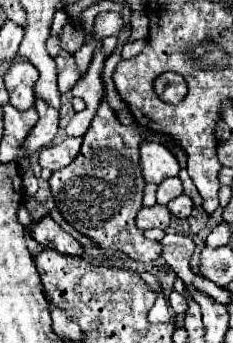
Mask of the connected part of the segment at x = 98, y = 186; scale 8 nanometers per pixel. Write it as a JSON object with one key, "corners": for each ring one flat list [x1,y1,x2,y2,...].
{"corners":[[103,95,103,99,101,99,101,103,99,103,99,107,97,107,97,113,95,113,95,117,93,117,93,121,91,121,91,127,87,129,87,133,83,135,83,145,81,145,81,151,79,151,79,155,73,159,73,163,71,165,67,165,65,169,61,169,61,171,55,171,53,175,51,175,51,179,49,179,49,187,51,187,51,193,53,193,53,201,55,201,55,205,57,205,57,209,59,209,59,213,65,217,65,221,67,223,71,223,81,235,85,235,85,237,89,237,97,247,101,247,101,249,107,249,107,251,119,251,119,253,125,253,129,259,133,259,133,261,141,261,141,263,147,263,147,261,155,261,159,255,161,255,161,245,159,245,159,241,149,241,145,235,143,235,143,231,141,229,137,229,137,225,135,225,135,215,137,215,137,211,143,207,143,203,141,203,141,197,143,197,143,187,145,187,145,179,143,179,143,173,141,173,141,165,139,165,139,145,141,145,141,141,145,141,145,137,141,137,143,135,143,129,141,129,141,125,121,125,119,123,119,119,117,119,117,115,113,113,113,109,111,109,111,105,109,105,109,101,105,99,105,95]]}

